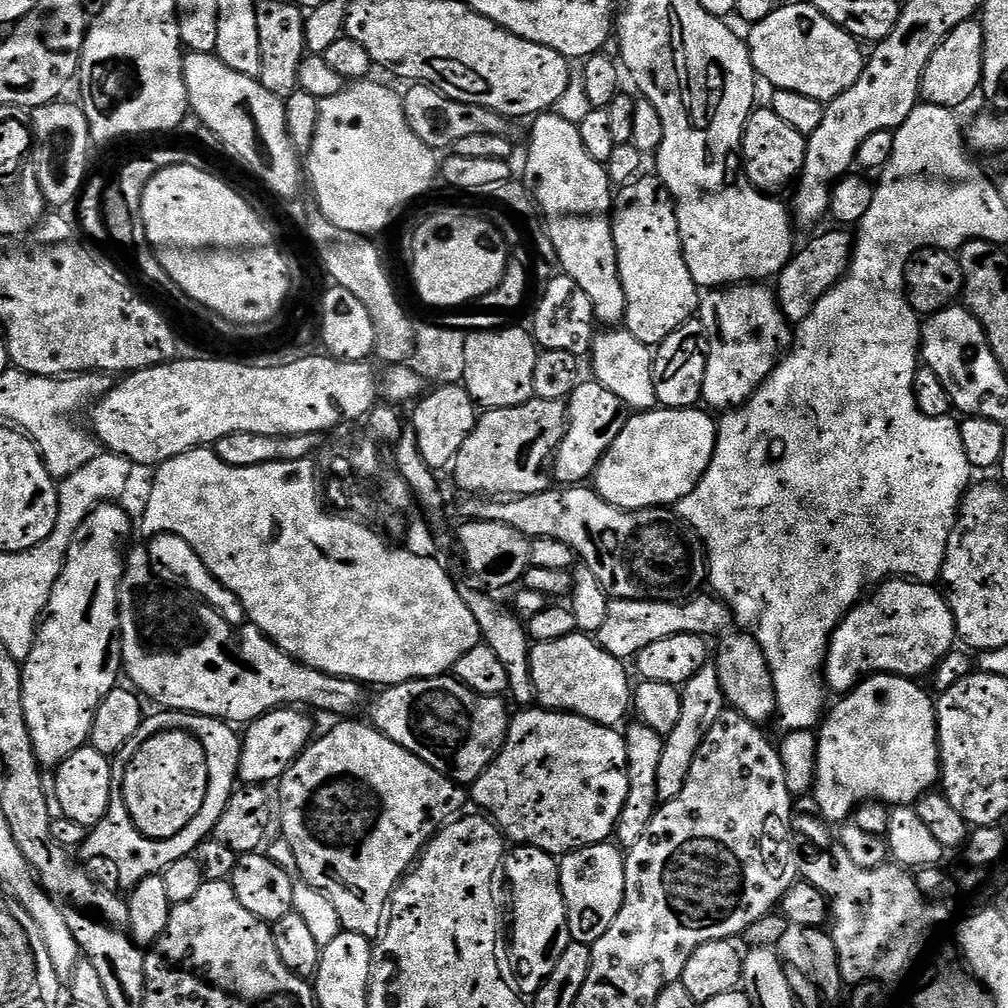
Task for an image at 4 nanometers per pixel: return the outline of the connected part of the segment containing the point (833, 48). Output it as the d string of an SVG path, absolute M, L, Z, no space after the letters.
M810 2L804 4L784 4L773 7L762 22L751 25L747 29L746 43L752 65L761 81L772 84L773 89L794 90L794 94L806 94L806 98L814 98L827 102L838 98L858 80L866 63L866 52L863 52L861 41L851 36L845 28L840 28L822 10L818 10Z

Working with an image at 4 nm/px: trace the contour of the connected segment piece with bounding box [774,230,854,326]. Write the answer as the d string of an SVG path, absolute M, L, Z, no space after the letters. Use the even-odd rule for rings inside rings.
M848 230L836 231L840 232L824 232L821 236L814 237L805 248L797 247L787 266L775 277L776 301L780 304L782 314L788 319L788 323L793 326L800 325L820 299L848 273L854 236Z

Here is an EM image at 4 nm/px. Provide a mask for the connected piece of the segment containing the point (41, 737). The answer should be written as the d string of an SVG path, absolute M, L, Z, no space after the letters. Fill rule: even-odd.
M105 502L87 516L74 530L66 550L58 582L44 608L44 615L36 630L36 641L30 654L22 662L22 710L26 714L26 726L30 730L30 742L34 746L36 760L45 769L52 770L60 765L74 750L85 747L92 734L92 719L106 694L117 687L116 675L121 675L122 661L118 633L118 594L120 580L124 577L125 557L120 556L120 547L134 524L116 502Z

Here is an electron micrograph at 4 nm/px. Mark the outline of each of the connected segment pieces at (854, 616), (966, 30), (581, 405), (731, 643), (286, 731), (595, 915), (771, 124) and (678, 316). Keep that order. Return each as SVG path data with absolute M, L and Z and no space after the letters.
M889 578L871 595L855 604L840 621L840 625L833 630L824 657L822 680L829 689L832 687L838 692L836 694L847 694L861 680L873 673L909 678L921 678L920 676L924 675L927 677L936 671L942 658L946 658L946 654L953 651L957 640L954 614L939 587L921 584L907 578Z
M973 18L954 26L954 30L948 32L948 36L940 43L938 50L930 58L926 70L922 74L920 83L921 97L927 103L937 104L943 108L959 109L959 104L964 104L972 95L979 93L982 88L984 78L984 27L981 26L979 19Z
M588 378L585 384L584 381L577 383L566 400L564 436L561 438L560 444L554 449L554 455L550 460L550 472L554 480L554 475L556 475L555 483L557 485L576 486L587 481L584 480L587 476L589 479L589 476L596 469L597 461L600 460L605 449L609 446L608 435L613 431L617 421L621 419L620 412L622 413L620 399L614 394L610 394L610 390L606 390L606 386L596 383L595 379L592 378Z
M743 630L735 631L719 637L721 640L716 648L716 664L714 663L716 686L731 711L744 716L749 723L760 726L763 725L763 720L770 720L775 711L776 699L773 696L772 680L755 638Z
M296 706L273 708L265 716L259 716L243 729L240 741L240 757L236 774L244 786L264 786L267 780L279 781L284 771L304 753L313 739L312 720L303 716Z
M612 842L588 844L585 848L563 853L558 860L558 885L564 899L566 932L576 940L591 941L618 907L624 887L621 853L618 848L616 852Z
M760 106L753 111L748 117L748 124L744 127L744 142L742 145L742 176L747 183L753 188L760 189L765 194L779 193L779 188L784 188L793 183L799 177L804 159L806 158L806 146L808 141L798 130L794 130L794 126L782 122L782 118L778 118L778 114L772 112L771 107Z
M655 175L643 176L623 185L615 193L614 211L611 215L612 233L618 258L618 274L626 296L623 327L627 328L628 332L634 334L634 338L638 338L643 344L655 346L662 343L675 328L693 319L698 308L698 289L684 261L676 206Z

